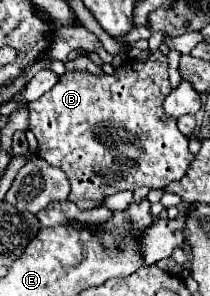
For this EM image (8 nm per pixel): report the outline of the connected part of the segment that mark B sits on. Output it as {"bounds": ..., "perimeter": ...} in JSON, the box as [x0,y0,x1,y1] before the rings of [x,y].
{"bounds":[27,50,193,210],"perimeter":[[[153,50],[143,62],[125,60],[123,66],[117,68],[111,76],[95,76],[81,70],[65,72],[47,94],[27,104],[29,128],[39,140],[37,154],[67,174],[71,182],[69,200],[75,202],[79,210],[97,208],[107,196],[123,190],[133,192],[139,186],[157,190],[171,180],[183,178],[185,170],[189,168],[189,162],[193,162],[193,154],[187,148],[187,136],[183,136],[177,128],[177,120],[165,118],[161,104],[169,92],[171,86],[167,76],[167,56],[163,56],[159,50]]]}

